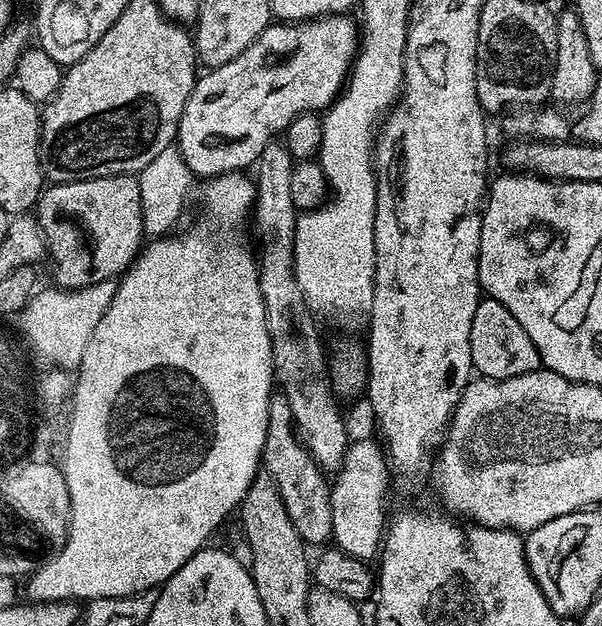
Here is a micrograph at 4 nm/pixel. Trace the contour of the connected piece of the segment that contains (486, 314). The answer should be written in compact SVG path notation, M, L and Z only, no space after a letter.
M491 298L481 299L478 310L474 310L474 323L470 326L470 354L473 369L490 380L518 378L518 374L530 374L541 367L540 355L534 342L530 342L530 334L518 326L518 318L514 318L502 302Z

